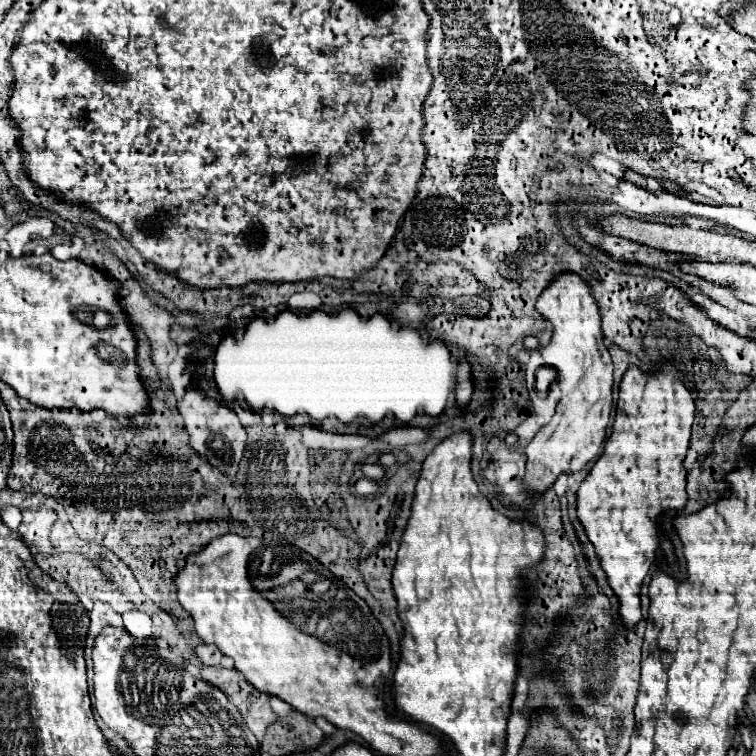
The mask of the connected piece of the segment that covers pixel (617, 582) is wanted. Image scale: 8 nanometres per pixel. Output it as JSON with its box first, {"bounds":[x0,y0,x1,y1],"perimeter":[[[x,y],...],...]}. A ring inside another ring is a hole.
{"bounds":[577,364,693,628],"perimeter":[[[663,364],[657,374],[643,374],[637,366],[631,366],[619,386],[617,414],[611,428],[611,436],[605,442],[605,450],[593,464],[591,472],[583,480],[577,492],[577,518],[585,528],[587,538],[595,546],[595,554],[607,576],[613,594],[619,598],[619,616],[625,628],[635,628],[641,616],[641,586],[657,558],[661,542],[671,542],[661,534],[657,518],[665,510],[683,510],[687,504],[683,460],[689,448],[691,426],[693,426],[693,398],[681,382],[681,374],[671,366]]]}

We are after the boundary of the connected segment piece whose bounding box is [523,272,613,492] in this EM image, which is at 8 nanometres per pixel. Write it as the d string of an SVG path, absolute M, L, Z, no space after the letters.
M569 272L559 274L557 280L551 282L551 286L537 300L537 310L553 324L551 342L541 348L541 356L543 356L543 362L547 366L557 370L557 384L559 384L559 388L563 392L561 400L557 404L557 412L555 412L553 420L537 432L537 436L531 440L531 444L525 449L527 460L525 476L523 476L523 488L531 488L535 492L543 492L549 486L553 486L553 482L561 474L579 472L589 460L593 460L599 454L601 444L605 440L605 430L607 430L609 412L611 412L613 362L611 362L609 350L603 344L601 318L599 318L597 302L589 294L589 286L577 274L569 274Z

